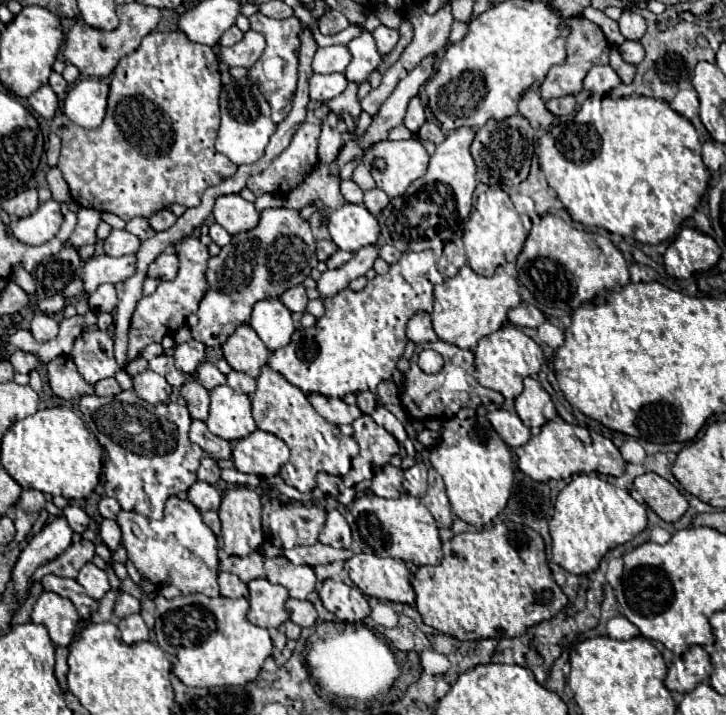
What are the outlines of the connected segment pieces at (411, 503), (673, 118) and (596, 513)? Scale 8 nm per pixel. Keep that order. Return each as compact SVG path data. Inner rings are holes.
M364 494L352 502L350 512L356 518L362 540L378 556L400 558L406 562L414 562L416 566L422 566L422 564L434 566L442 560L442 542L438 536L436 520L432 518L430 510L420 502L420 498L402 494L396 500L388 500L376 494Z
M639 72L631 84L614 88L615 96L606 94L599 98L598 94L592 94L574 122L558 122L539 139L537 156L548 186L556 192L574 222L606 228L612 234L634 238L642 244L660 244L672 238L682 222L694 214L708 188L710 172L704 166L699 134L690 120L674 112L668 102L654 100L646 96L648 92L638 92L638 86L646 86L644 74Z
M578 474L560 490L554 516L550 518L552 562L570 574L590 574L598 570L600 560L616 546L630 542L646 528L646 506L638 504L626 490L600 480L596 474Z

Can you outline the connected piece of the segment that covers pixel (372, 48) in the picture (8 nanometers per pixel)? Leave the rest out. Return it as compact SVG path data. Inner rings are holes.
M362 28L362 34L348 42L348 50L352 54L352 62L346 68L346 78L352 82L366 82L368 76L380 64L380 54L376 50L376 42L372 34Z

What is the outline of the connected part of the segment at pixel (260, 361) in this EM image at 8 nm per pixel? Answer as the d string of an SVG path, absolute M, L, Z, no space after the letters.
M242 324L234 330L234 334L222 344L222 352L234 370L246 372L252 378L258 378L260 368L270 356L270 350L248 324Z

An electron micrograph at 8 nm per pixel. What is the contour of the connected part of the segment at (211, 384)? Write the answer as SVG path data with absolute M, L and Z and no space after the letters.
M202 362L196 370L196 380L206 388L206 390L214 390L220 384L226 384L226 376L216 368L216 364L212 362Z

